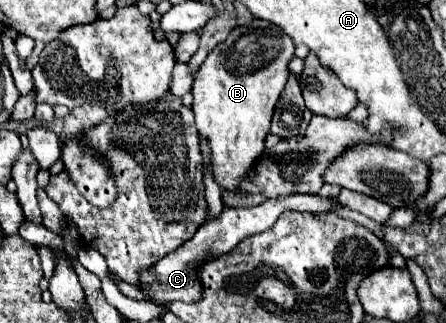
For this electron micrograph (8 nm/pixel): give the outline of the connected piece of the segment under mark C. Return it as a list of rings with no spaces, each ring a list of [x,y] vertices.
[[[314,194],[314,196],[282,196],[282,200],[266,200],[252,208],[224,208],[220,216],[204,222],[202,228],[198,228],[198,232],[186,244],[182,244],[182,248],[176,248],[174,252],[170,252],[170,256],[164,256],[162,260],[158,260],[154,264],[156,280],[152,284],[140,284],[140,290],[148,298],[152,298],[156,304],[166,304],[172,300],[194,304],[194,300],[202,300],[202,282],[198,280],[198,264],[202,264],[202,260],[234,250],[236,244],[246,236],[252,236],[256,232],[270,228],[286,210],[320,214],[320,212],[336,210],[338,206],[340,206],[338,198],[322,198]]]

